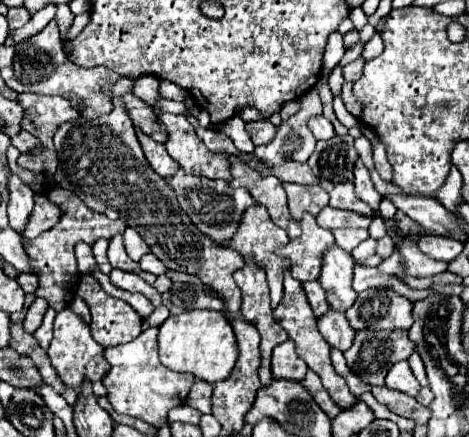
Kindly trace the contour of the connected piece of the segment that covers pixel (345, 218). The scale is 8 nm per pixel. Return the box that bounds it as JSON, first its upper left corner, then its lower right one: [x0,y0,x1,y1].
[316,207,372,229]

